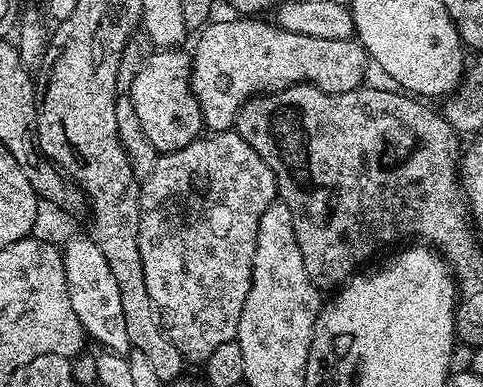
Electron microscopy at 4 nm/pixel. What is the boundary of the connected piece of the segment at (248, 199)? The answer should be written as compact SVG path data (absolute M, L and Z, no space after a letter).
M234 131L200 135L193 143L177 151L156 156L153 171L149 171L149 175L142 178L139 186L139 250L141 271L145 271L145 291L149 291L149 299L157 310L157 320L163 334L173 343L173 347L177 347L177 351L181 351L181 355L188 362L206 362L207 357L213 355L217 347L221 347L221 343L236 340L241 311L245 307L245 295L249 295L251 286L251 260L255 250L257 223L265 207L271 205L276 197L273 171L269 171L265 159L261 159L261 155L257 155L257 151L253 151L253 147L249 147L249 143L245 143L245 139L241 139L241 135Z

